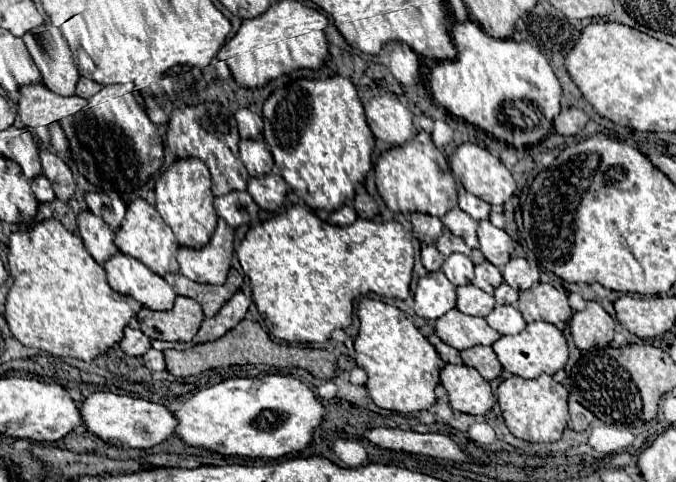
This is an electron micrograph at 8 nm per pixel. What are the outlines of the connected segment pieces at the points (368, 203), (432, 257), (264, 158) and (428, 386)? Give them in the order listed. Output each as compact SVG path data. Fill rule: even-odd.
M358 187L358 189L356 189L354 209L356 209L358 217L364 217L364 219L376 219L376 217L378 217L378 205L376 205L376 201L368 195L368 191L366 191L364 187Z
M434 245L422 247L420 257L422 257L422 265L426 267L426 271L438 271L444 263L444 255Z
M240 139L240 159L252 177L268 175L274 167L274 159L266 145L254 139Z
M366 297L358 303L358 319L360 331L354 341L356 363L368 373L366 389L372 401L382 409L396 413L412 413L432 407L436 403L434 389L440 383L444 361L430 341L418 331L412 317L398 307Z

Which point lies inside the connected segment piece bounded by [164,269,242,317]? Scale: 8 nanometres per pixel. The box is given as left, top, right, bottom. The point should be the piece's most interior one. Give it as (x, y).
(211, 297)

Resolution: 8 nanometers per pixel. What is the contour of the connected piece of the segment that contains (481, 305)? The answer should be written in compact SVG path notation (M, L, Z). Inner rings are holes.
M462 285L456 291L458 299L456 299L456 307L466 313L466 315L474 315L474 317L486 317L492 309L494 309L494 297L484 293L482 289L474 287L474 285Z

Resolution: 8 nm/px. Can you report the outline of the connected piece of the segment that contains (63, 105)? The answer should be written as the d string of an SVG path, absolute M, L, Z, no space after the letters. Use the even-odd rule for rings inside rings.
M42 83L24 85L20 89L18 115L28 129L36 129L40 126L47 127L54 121L78 113L80 109L86 107L86 103L88 101L78 95L70 95L70 97L56 95Z

